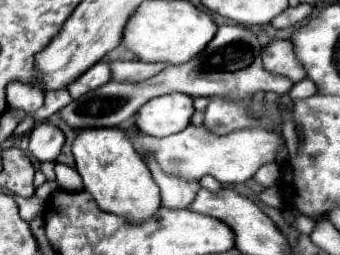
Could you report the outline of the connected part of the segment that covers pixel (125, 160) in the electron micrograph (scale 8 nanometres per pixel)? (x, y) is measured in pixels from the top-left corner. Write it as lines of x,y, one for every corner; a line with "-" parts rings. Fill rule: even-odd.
87,128
77,134
73,142
73,156
77,172
83,178
85,190
95,198
103,212
125,218
129,224
149,220
161,206
161,196
147,164
133,150
131,142
125,140
121,128

